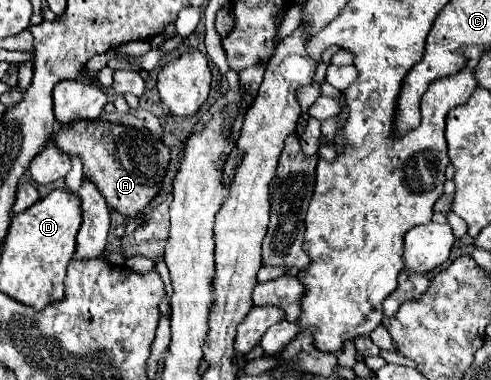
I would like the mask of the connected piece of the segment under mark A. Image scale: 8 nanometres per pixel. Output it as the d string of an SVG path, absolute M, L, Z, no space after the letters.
M87 121L73 123L69 127L61 127L57 135L53 135L55 145L69 153L79 155L83 161L83 173L99 187L107 205L127 217L139 217L147 203L157 195L167 163L171 159L169 149L153 135L147 135L135 127L127 127L111 121Z

